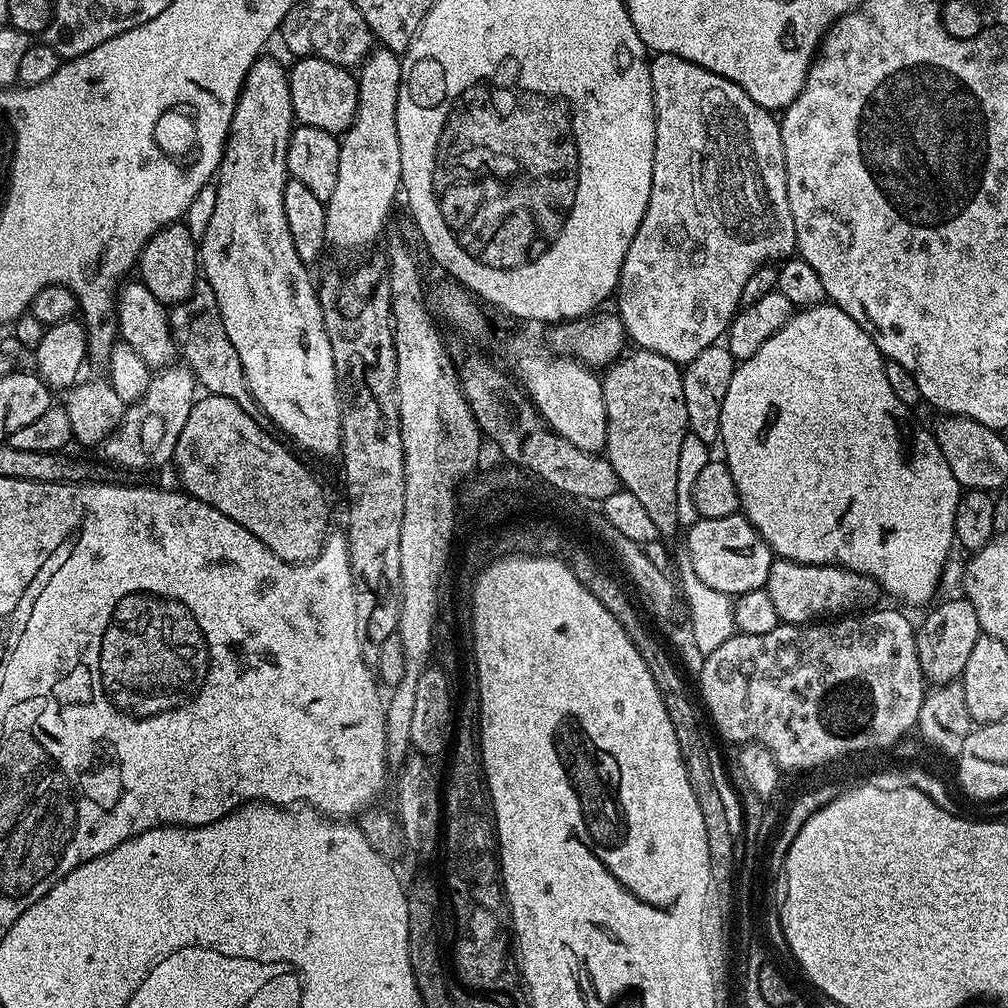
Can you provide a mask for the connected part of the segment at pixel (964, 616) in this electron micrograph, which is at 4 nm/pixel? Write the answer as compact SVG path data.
M967 598L959 599L942 601L916 628L916 653L920 659L920 669L924 671L925 681L933 685L949 684L963 677L970 650L982 634L974 606L970 606Z

